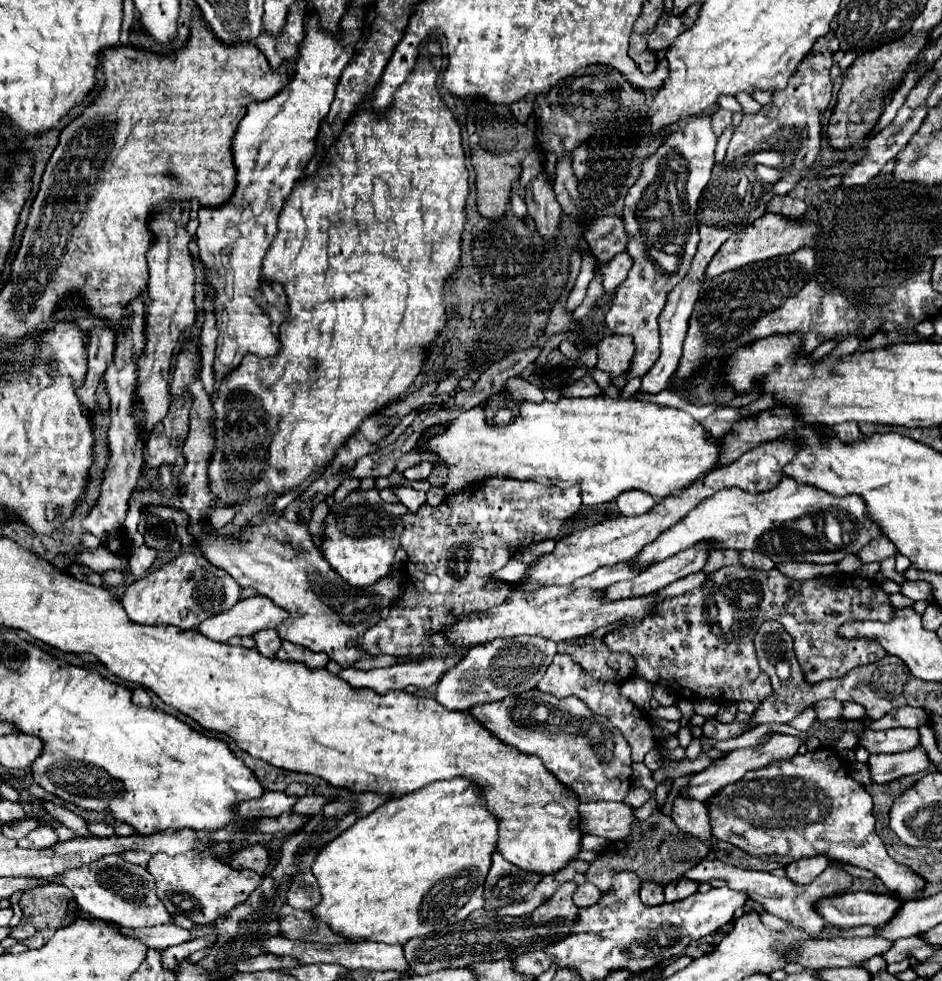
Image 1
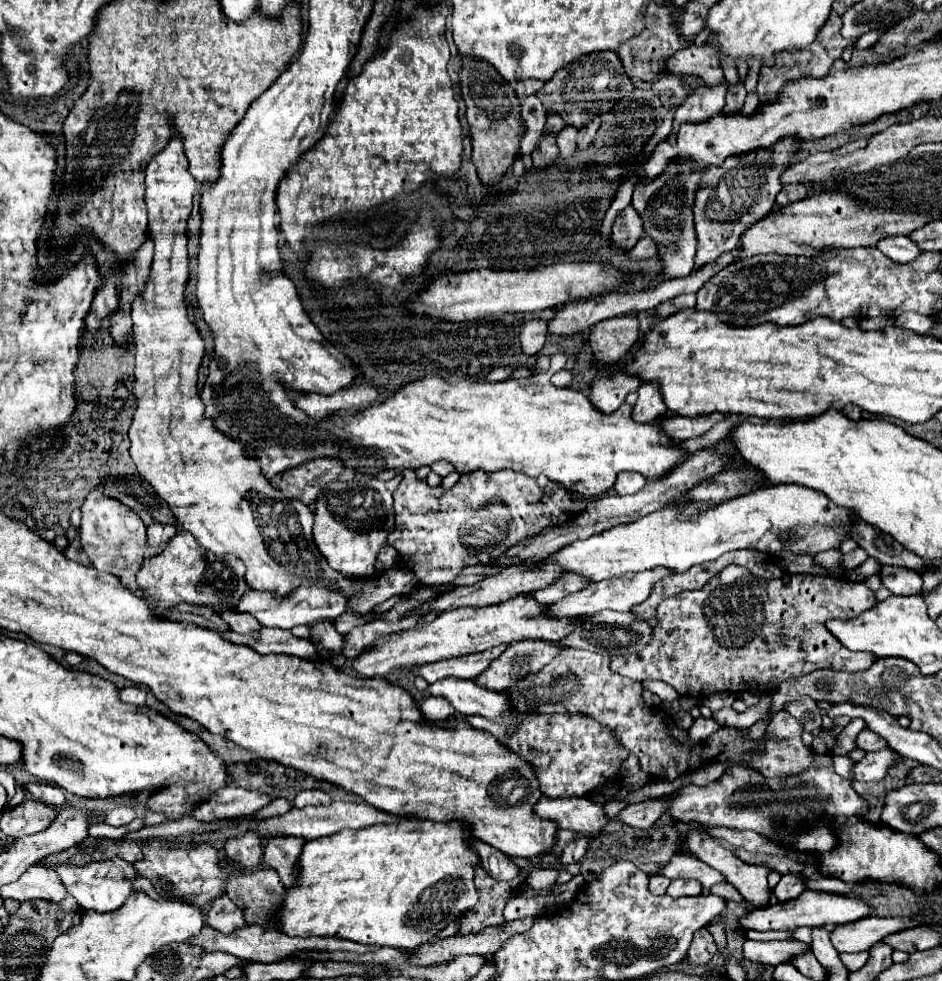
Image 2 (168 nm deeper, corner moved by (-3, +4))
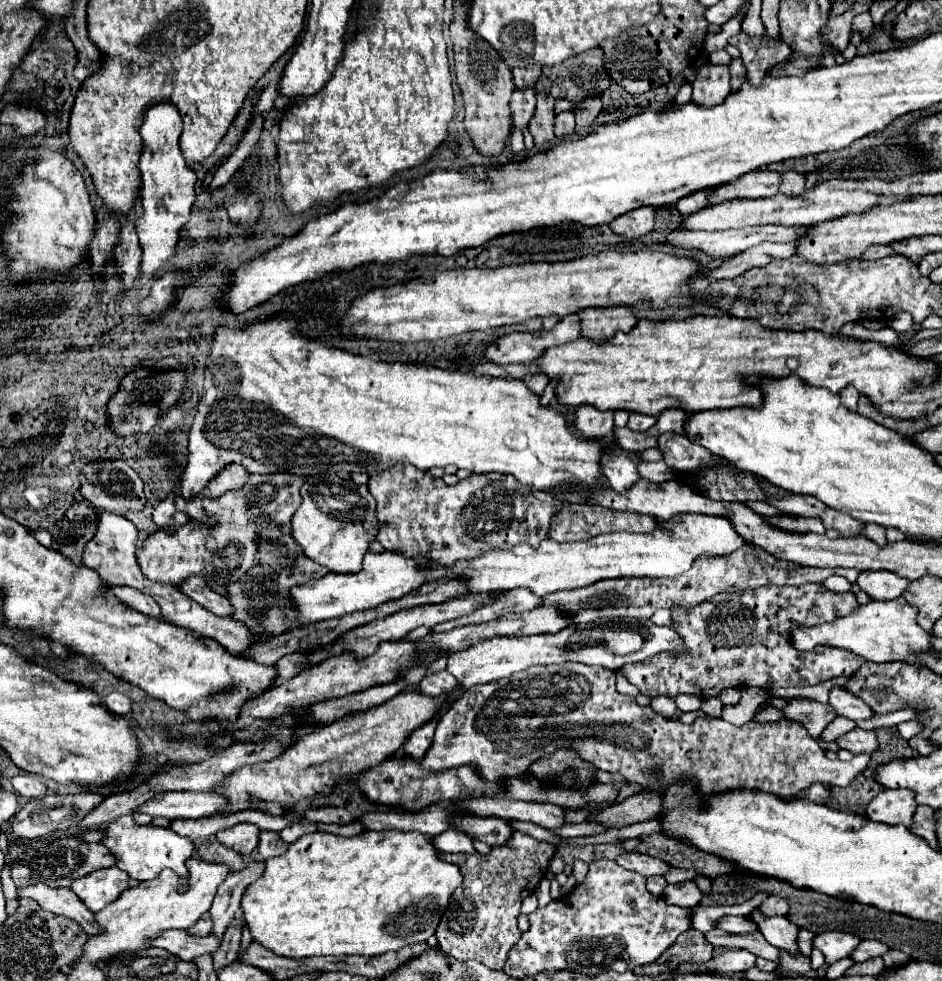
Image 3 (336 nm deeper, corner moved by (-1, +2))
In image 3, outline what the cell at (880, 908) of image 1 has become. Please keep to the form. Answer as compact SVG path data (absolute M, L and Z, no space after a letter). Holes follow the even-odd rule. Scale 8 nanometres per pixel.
M725 917L717 921L717 927L727 933L751 933L757 931L757 927L751 923L749 917Z

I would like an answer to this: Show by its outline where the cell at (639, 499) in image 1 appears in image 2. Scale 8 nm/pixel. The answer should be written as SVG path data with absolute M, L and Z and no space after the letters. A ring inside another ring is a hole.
M619 473L615 481L615 491L619 495L635 495L647 485L647 479L641 473Z

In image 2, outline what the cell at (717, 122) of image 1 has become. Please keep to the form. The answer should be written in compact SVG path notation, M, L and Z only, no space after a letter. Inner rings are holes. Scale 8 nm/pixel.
M743 81L739 85L733 85L727 89L727 103L725 103L725 109L723 113L725 115L733 115L737 111L741 111L743 103L745 103L745 87L743 87Z

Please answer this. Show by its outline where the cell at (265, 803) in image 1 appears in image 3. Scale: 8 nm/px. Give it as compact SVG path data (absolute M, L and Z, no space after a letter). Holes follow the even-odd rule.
M165 791L157 793L149 803L143 803L137 811L153 817L163 815L169 819L201 819L211 817L223 809L227 801L217 793L191 793L191 791Z

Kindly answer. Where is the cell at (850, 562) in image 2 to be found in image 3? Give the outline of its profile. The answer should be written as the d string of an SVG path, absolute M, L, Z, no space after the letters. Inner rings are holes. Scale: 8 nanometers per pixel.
M743 545L741 549L729 553L729 555L701 555L701 559L695 559L693 567L685 573L679 575L677 579L603 579L597 581L595 585L589 587L581 587L577 591L555 591L553 595L545 595L541 597L541 605L543 607L557 607L561 613L571 617L573 625L587 625L593 623L597 619L625 619L625 617L635 617L635 619L651 619L653 613L657 609L671 609L675 605L681 607L693 607L697 603L703 603L705 599L711 599L717 593L723 591L745 591L745 589L757 589L763 585L805 585L805 583L823 583L829 575L841 575L845 577L849 583L857 581L859 571L857 569L817 569L817 567L805 567L805 565L797 565L797 563L789 563L789 561L781 561L773 555L769 555L765 549L761 547L753 547L753 545Z

